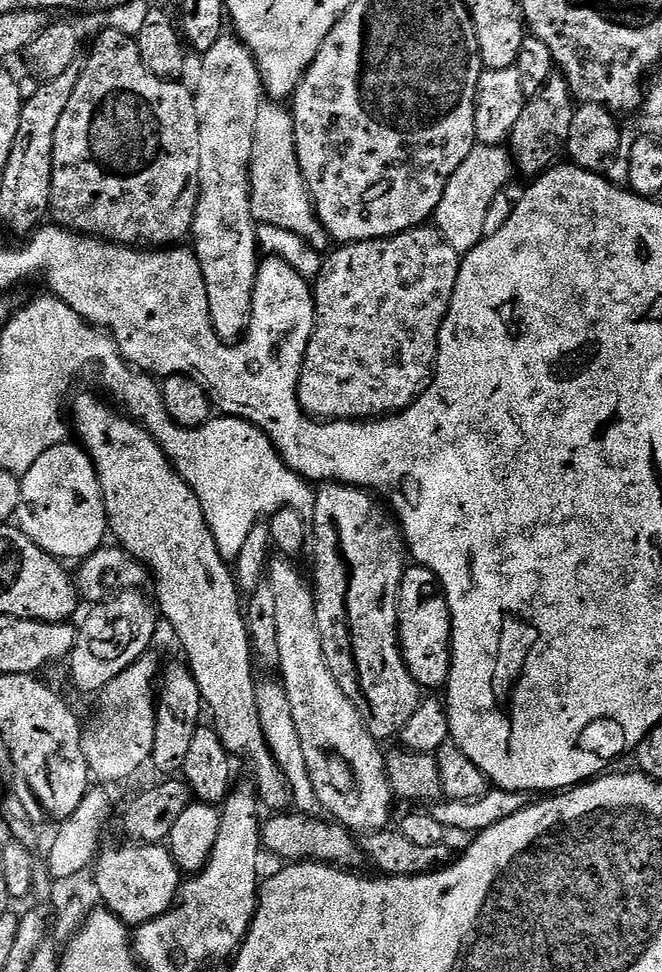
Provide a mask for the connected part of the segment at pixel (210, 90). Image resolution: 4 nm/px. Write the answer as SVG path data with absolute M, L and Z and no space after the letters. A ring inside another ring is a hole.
M225 34L218 38L218 42L214 42L214 46L210 46L210 50L203 53L200 64L200 81L194 84L194 95L196 105L198 106L198 122L200 123L200 133L202 134L202 162L200 163L200 197L196 203L196 213L192 219L191 239L196 239L194 251L198 262L202 266L202 278L206 282L206 298L210 302L210 318L214 330L218 334L218 338L225 342L236 342L243 337L248 331L248 323L252 317L252 299L254 298L256 275L260 269L262 259L262 249L259 240L256 239L257 223L252 219L252 211L250 210L250 194L252 187L250 186L249 170L252 168L252 155L254 154L254 130L258 123L258 110L260 105L265 103L266 93L264 90L264 79L260 77L260 67L256 64L256 55L251 49L244 44L244 41L235 34Z

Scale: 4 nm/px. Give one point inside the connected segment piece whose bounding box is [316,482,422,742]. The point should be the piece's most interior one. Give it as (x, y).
(374, 547)

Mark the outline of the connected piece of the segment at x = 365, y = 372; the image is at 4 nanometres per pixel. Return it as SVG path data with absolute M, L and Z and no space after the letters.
M435 227L411 228L397 236L386 236L383 240L363 240L357 244L345 244L335 249L332 257L320 265L320 274L314 280L316 297L316 329L312 331L312 341L306 350L304 365L300 371L300 405L313 418L383 418L410 407L434 379L436 355L440 345L440 327L448 317L454 298L454 290L460 273L461 253L454 250L442 238Z

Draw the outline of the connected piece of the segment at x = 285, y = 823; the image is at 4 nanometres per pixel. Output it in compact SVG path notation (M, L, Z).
M295 810L269 817L262 824L262 844L267 851L269 848L274 855L281 856L284 862L331 864L334 868L345 870L360 870L363 869L360 867L365 867L366 857L361 841L343 824L328 818L315 820L315 815Z

